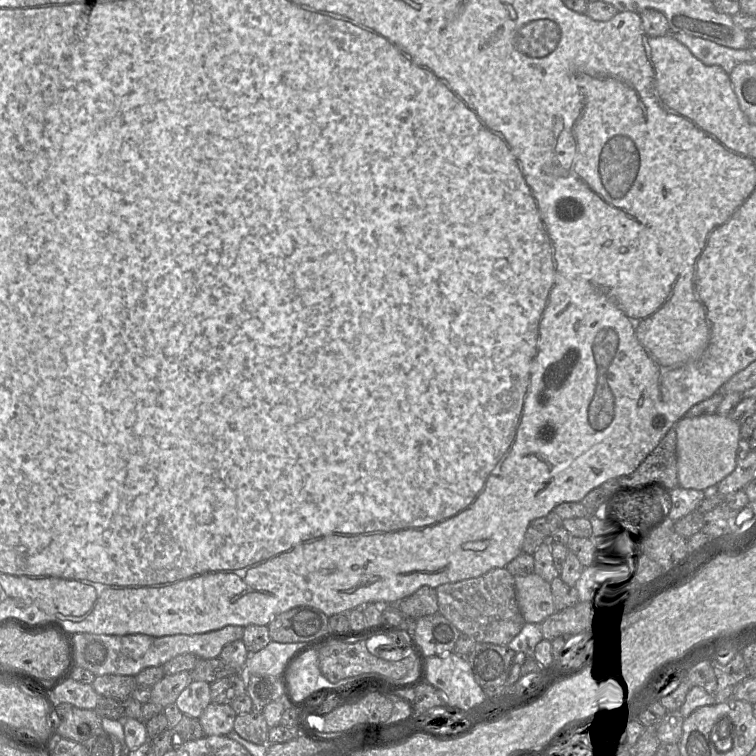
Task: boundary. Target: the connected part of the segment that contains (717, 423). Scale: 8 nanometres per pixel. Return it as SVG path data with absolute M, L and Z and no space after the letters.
M716 413L680 419L675 425L679 487L704 491L728 476L736 467L740 427L729 416Z

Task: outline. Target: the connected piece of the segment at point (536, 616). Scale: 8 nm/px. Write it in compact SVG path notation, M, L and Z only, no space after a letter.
M537 574L515 576L516 599L527 623L541 624L556 611L550 583Z

